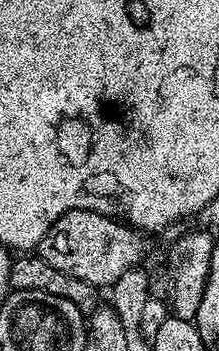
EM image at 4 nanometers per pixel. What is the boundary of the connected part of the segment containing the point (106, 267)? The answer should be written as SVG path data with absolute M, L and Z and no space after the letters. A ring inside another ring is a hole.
M71 209L51 225L51 229L43 237L39 254L47 265L59 269L59 273L67 273L79 281L87 281L92 287L98 289L112 288L114 283L120 283L128 276L129 272L142 266L141 258L145 255L146 236L137 228L128 223L113 219L110 215L100 215L87 209Z

